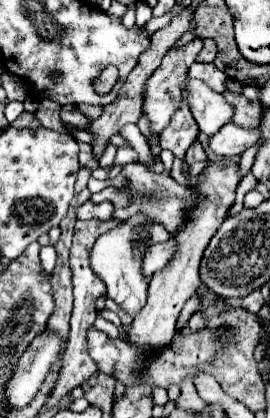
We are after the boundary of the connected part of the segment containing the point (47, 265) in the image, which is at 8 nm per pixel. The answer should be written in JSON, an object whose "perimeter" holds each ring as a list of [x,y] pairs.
{"perimeter":[[[42,246],[40,248],[40,260],[42,260],[42,270],[50,274],[54,270],[54,262],[56,262],[54,246]]]}

